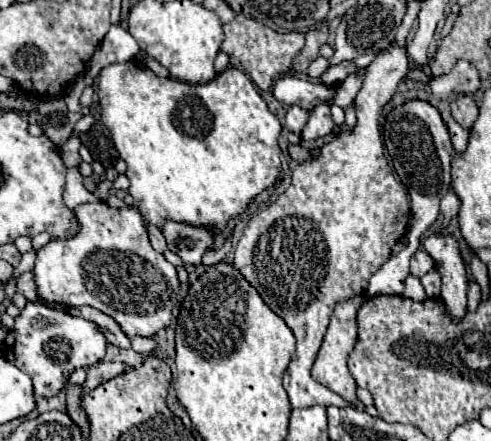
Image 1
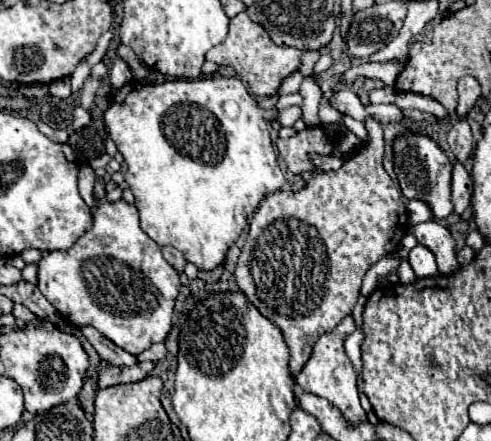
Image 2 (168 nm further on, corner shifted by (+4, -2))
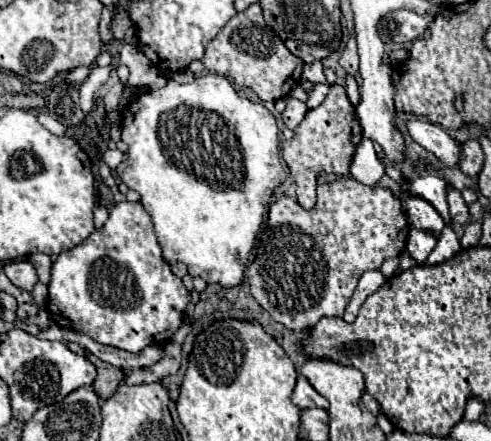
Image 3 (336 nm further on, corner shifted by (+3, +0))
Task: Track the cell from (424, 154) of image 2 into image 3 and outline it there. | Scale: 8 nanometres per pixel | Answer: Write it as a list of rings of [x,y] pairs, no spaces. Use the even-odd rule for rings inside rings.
[[[448,186],[448,190],[446,190],[446,200],[448,200],[448,206],[450,206],[452,222],[464,224],[464,222],[468,220],[468,206],[466,206],[466,202],[462,200],[462,194],[460,194],[454,186]]]

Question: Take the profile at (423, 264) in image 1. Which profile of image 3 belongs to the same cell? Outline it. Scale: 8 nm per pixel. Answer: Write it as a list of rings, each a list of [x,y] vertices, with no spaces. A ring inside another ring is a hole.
[[[410,230],[406,250],[410,252],[412,258],[416,258],[418,262],[424,262],[424,260],[428,258],[428,254],[434,250],[436,242],[438,242],[436,236],[432,236],[432,234],[428,234],[428,232],[422,232],[422,230]]]

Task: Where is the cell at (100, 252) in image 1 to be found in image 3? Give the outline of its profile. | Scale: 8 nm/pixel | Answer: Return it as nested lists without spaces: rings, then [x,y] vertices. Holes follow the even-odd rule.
[[[118,202],[110,210],[106,224],[94,230],[84,242],[62,252],[52,264],[48,284],[48,310],[62,328],[88,334],[100,344],[116,346],[128,352],[140,352],[148,344],[168,342],[182,326],[182,314],[190,302],[190,294],[182,280],[172,274],[170,264],[162,256],[160,242],[154,234],[150,214],[140,202]]]

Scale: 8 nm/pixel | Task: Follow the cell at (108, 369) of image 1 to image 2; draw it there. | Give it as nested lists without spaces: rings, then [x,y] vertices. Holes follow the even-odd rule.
[[[139,362],[133,368],[109,366],[107,370],[99,372],[99,388],[109,388],[109,386],[115,386],[115,384],[139,382],[139,380],[147,378],[153,368],[155,368],[155,362]]]

